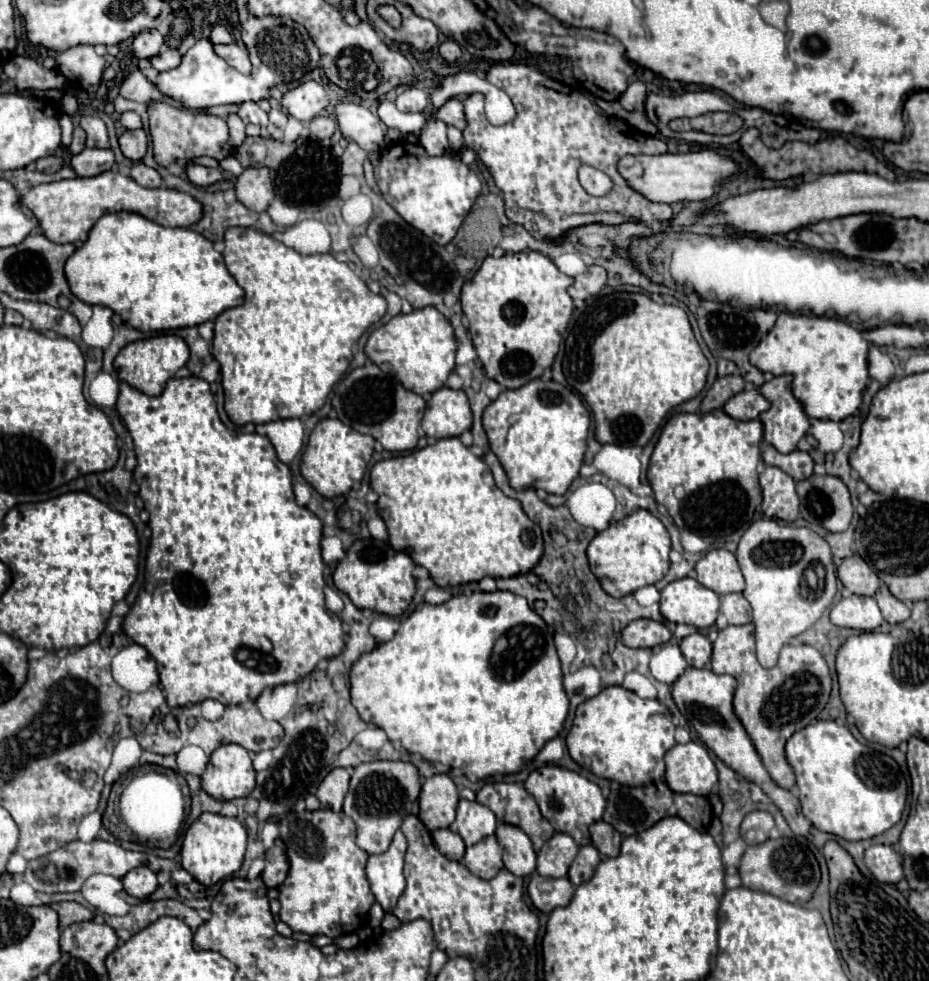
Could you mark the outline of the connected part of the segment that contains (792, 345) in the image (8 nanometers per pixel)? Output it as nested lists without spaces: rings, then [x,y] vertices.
[[[780,312],[776,326],[750,352],[750,362],[774,376],[792,374],[792,392],[804,404],[810,418],[840,422],[852,416],[862,404],[862,392],[870,378],[868,348],[870,342],[862,332],[842,320]]]

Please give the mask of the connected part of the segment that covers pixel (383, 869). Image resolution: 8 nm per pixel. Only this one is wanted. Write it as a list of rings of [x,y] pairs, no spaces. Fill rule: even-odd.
[[[398,830],[390,848],[382,854],[372,854],[366,864],[366,876],[370,880],[372,892],[384,912],[392,912],[400,894],[406,888],[406,880],[402,874],[406,854],[406,838]]]

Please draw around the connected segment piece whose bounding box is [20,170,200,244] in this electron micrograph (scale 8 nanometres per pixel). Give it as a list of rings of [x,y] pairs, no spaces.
[[[112,170],[92,178],[74,178],[32,186],[24,196],[20,196],[20,202],[28,210],[32,210],[32,214],[38,218],[42,234],[58,244],[66,242],[82,244],[88,238],[88,232],[94,226],[94,222],[108,212],[128,210],[156,224],[182,226],[182,228],[188,228],[196,220],[200,220],[200,202],[194,200],[192,196],[170,188],[144,188],[136,184],[132,178]]]

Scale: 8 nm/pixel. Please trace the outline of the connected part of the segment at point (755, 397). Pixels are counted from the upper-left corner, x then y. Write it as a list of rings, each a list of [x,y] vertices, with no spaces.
[[[760,388],[744,390],[724,404],[724,412],[736,420],[754,420],[770,408],[770,402],[758,392]]]

